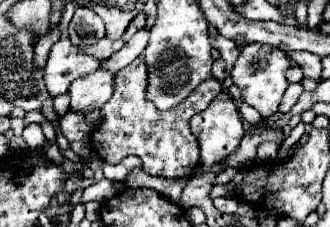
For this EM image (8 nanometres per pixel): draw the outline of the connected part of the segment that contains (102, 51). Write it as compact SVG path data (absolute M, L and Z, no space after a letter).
M101 39L97 45L93 45L93 47L83 47L81 51L85 51L85 53L91 53L91 55L95 55L95 57L99 57L101 61L105 61L107 57L111 57L115 51L119 51L121 47L123 47L123 39Z

